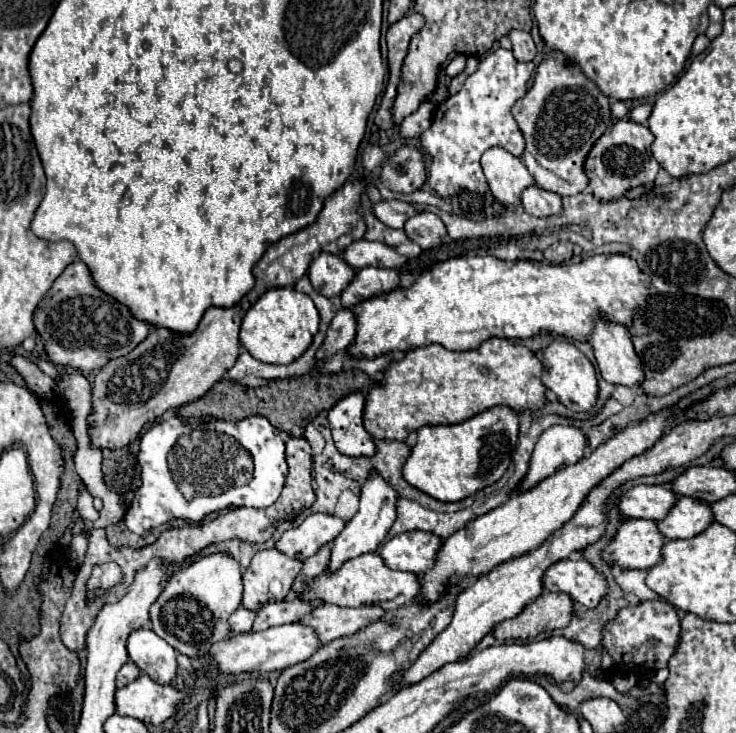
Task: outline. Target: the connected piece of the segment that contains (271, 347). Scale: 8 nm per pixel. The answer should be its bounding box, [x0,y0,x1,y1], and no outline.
[240,288,320,364]

